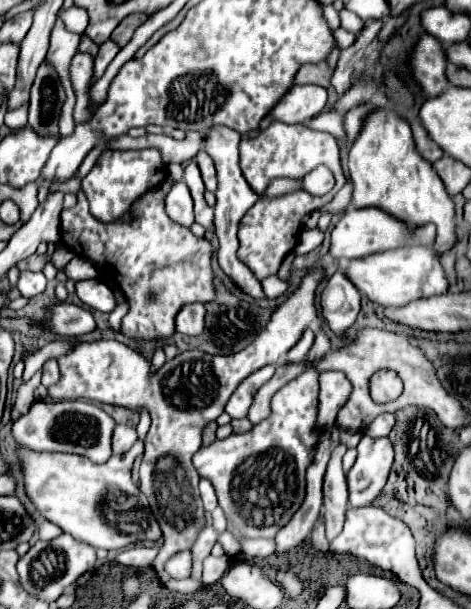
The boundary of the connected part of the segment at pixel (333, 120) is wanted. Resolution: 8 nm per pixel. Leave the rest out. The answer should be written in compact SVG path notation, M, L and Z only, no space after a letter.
M323 112L323 114L315 116L315 118L311 118L309 122L305 122L305 126L307 126L307 128L311 128L311 126L319 126L321 130L327 130L329 134L333 134L333 136L345 140L343 118L341 118L339 114L335 114L335 112Z

